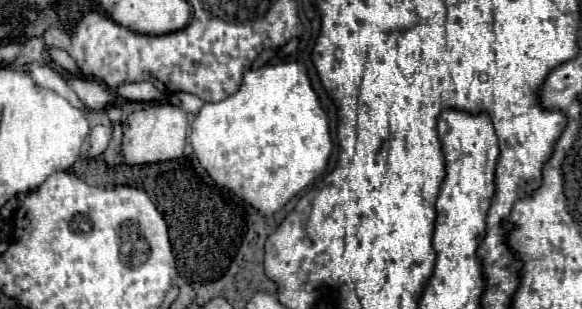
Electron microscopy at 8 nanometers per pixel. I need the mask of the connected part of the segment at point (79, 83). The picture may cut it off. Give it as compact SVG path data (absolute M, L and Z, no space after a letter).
M73 77L69 79L69 87L79 95L79 99L89 107L89 109L105 109L109 103L115 101L115 95L97 79L83 79L83 77Z

